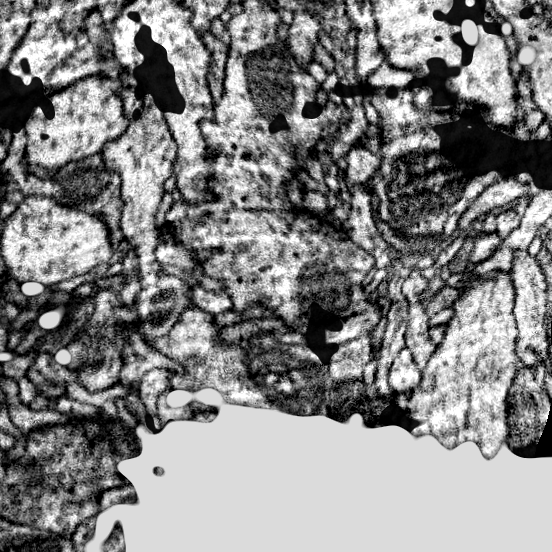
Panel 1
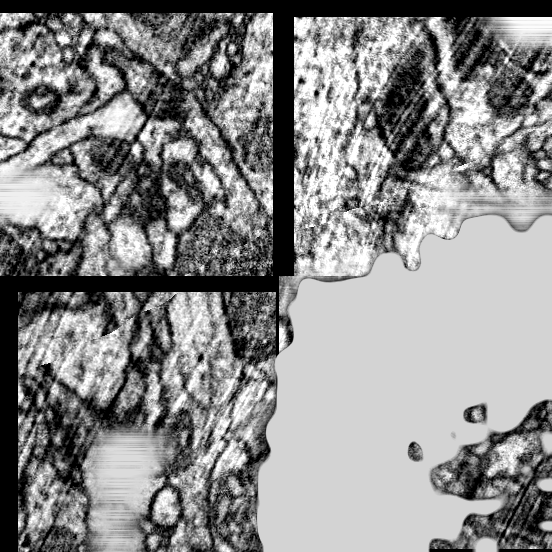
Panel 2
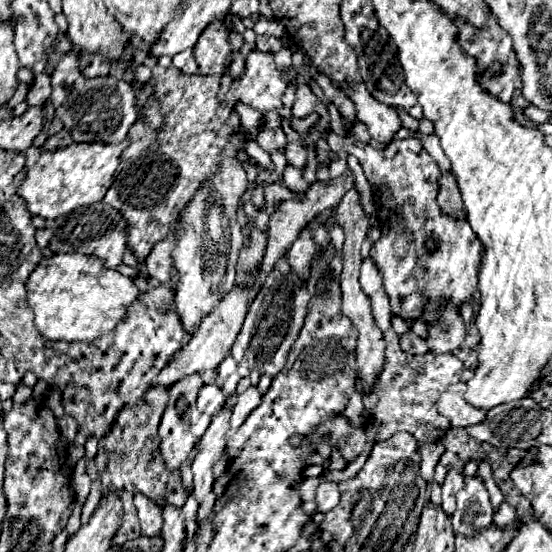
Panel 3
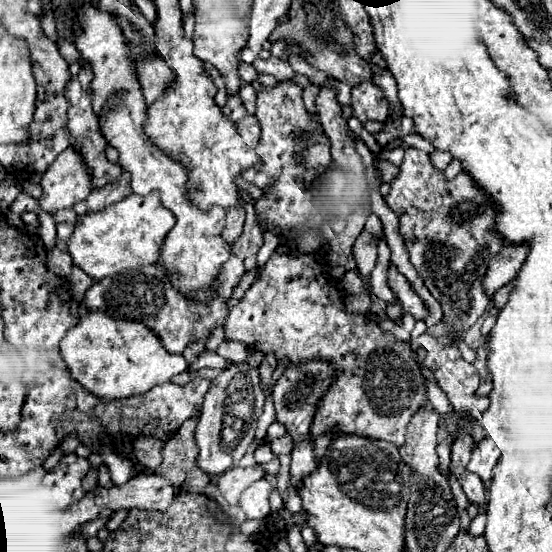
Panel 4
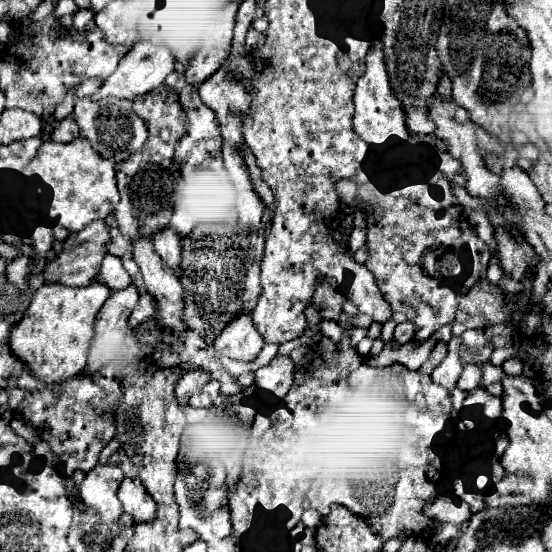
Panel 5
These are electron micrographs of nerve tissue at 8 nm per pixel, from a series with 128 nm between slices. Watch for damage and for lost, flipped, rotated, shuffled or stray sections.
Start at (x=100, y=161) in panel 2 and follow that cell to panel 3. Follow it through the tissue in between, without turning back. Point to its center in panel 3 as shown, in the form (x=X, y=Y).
(x=101, y=110)

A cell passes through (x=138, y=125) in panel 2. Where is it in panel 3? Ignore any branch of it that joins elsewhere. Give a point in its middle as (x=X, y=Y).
(x=200, y=10)

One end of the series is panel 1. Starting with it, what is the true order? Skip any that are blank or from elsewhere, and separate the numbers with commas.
1, 4, 3, 5, 2

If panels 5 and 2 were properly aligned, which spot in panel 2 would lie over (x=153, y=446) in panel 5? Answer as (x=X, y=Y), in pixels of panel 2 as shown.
(x=191, y=459)

